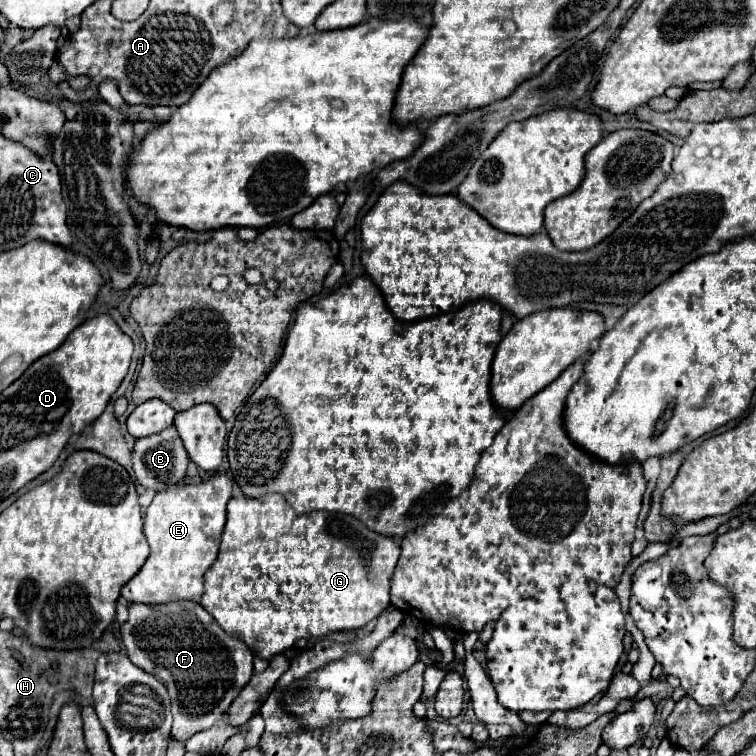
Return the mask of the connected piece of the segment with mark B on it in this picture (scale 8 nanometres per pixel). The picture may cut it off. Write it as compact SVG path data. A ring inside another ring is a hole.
M167 427L165 431L157 433L157 435L137 439L133 453L131 453L131 461L133 461L133 471L135 471L137 481L145 489L151 489L155 493L165 491L171 485L177 485L185 477L185 471L189 465L187 451L183 451L183 443L179 443L179 435L177 435L175 427Z

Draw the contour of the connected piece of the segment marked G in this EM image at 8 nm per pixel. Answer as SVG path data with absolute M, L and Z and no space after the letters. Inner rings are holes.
M283 495L233 497L227 505L227 525L217 561L205 573L201 605L231 637L241 639L253 655L271 659L285 653L297 639L323 637L333 631L365 627L389 607L389 581L401 547L385 535L373 533L345 513L315 511L297 515Z

